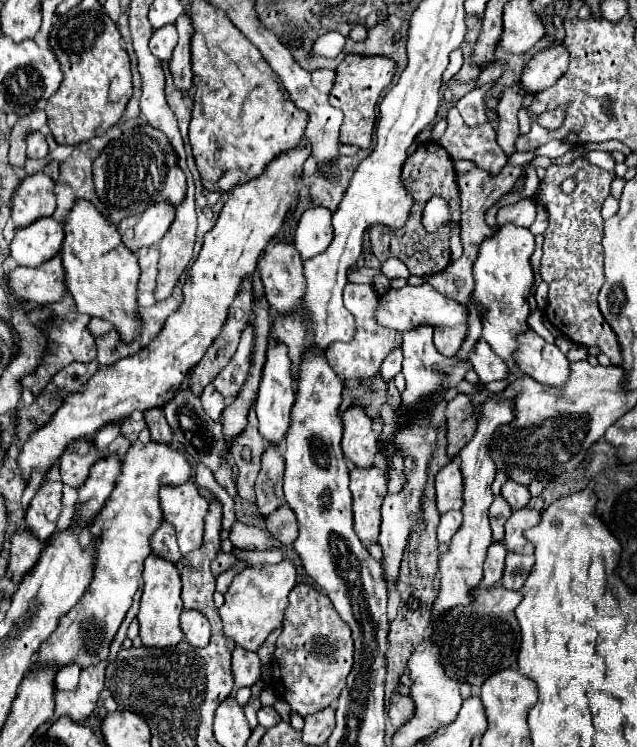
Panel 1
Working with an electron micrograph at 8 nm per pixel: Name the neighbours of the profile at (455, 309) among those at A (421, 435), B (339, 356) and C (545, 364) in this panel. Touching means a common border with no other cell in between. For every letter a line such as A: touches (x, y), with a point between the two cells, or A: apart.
A: touches (417, 327)
B: touches (384, 324)
C: apart

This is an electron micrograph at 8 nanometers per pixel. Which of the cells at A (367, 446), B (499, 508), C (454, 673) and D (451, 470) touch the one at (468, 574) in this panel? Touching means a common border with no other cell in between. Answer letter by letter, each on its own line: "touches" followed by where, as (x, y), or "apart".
A: apart
B: touches (488, 519)
C: touches (459, 604)
D: touches (463, 481)

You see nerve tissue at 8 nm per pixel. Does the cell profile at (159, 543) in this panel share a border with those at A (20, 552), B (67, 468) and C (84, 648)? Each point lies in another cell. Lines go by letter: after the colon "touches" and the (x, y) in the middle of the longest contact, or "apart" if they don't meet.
A: apart
B: apart
C: touches (152, 534)

